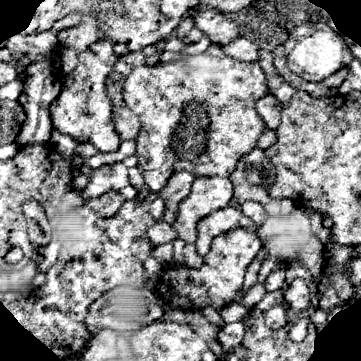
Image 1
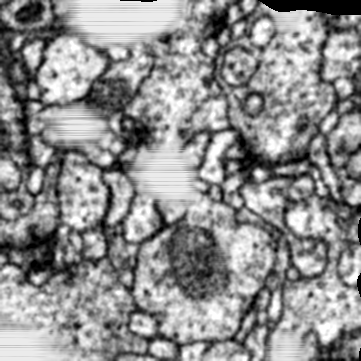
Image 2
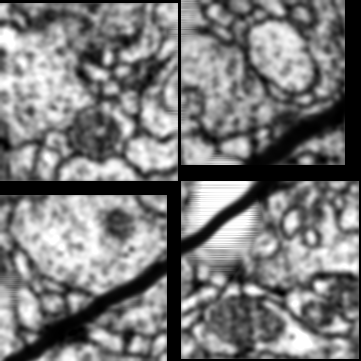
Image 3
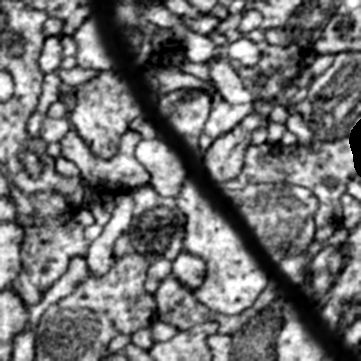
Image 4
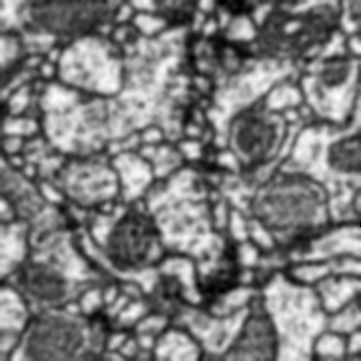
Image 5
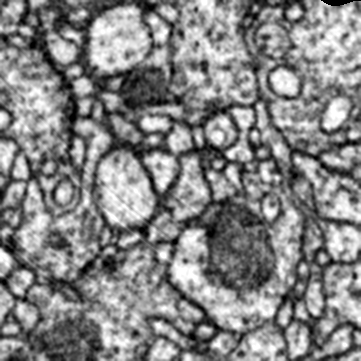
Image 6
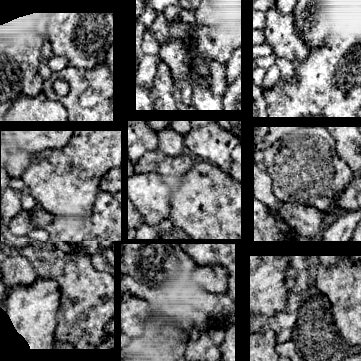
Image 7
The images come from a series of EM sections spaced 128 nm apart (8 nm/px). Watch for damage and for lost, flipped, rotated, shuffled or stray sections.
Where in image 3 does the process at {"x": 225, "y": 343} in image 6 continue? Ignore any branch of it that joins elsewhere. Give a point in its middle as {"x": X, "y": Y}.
{"x": 24, "y": 271}

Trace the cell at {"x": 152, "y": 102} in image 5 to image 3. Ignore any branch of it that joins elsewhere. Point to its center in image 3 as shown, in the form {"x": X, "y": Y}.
{"x": 234, "y": 98}

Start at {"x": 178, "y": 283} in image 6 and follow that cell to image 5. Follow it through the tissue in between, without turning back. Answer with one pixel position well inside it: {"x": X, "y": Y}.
{"x": 183, "y": 218}

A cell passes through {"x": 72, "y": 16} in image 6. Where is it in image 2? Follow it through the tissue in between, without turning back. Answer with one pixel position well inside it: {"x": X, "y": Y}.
{"x": 32, "y": 54}

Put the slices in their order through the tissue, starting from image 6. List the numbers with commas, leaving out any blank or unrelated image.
6, 2, 1, 3, 4, 7, 5

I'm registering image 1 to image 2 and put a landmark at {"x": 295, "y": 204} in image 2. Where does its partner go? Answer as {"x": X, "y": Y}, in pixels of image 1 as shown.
{"x": 78, "y": 102}

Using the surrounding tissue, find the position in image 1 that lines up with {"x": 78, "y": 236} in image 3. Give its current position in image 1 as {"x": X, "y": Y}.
{"x": 211, "y": 104}

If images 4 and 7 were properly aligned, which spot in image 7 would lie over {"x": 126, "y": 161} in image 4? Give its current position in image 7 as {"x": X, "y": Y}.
{"x": 110, "y": 216}

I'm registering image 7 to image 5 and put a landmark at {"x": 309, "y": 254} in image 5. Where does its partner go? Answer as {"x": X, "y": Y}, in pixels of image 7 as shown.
{"x": 345, "y": 204}

